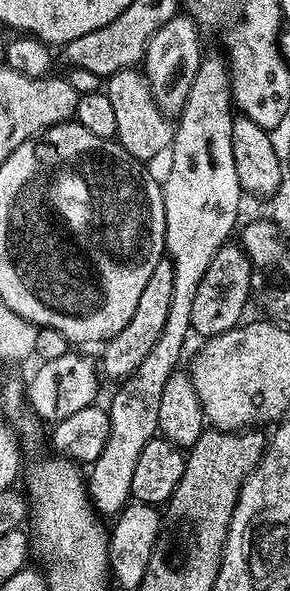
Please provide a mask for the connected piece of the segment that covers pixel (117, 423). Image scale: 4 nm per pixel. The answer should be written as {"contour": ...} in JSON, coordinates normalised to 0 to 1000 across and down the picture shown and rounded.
{"contour":[[[762,88],[700,95],[690,120],[676,134],[662,134],[662,147],[648,154],[648,168],[634,168],[628,190],[610,193],[600,220],[600,244],[579,254],[586,266],[586,294],[572,306],[555,308],[559,335],[566,337],[566,371],[572,372],[572,426],[569,433],[593,445],[593,519],[579,526],[579,541],[566,545],[566,560],[552,560],[552,574],[538,574],[538,587],[510,594],[497,614],[469,621],[403,653],[393,673],[372,684],[379,728],[372,746],[359,750],[359,763],[345,763],[345,777],[331,777],[303,794],[303,826],[310,846],[324,849],[341,870],[403,871],[434,860],[452,846],[455,802],[469,792],[469,777],[483,777],[483,763],[497,763],[497,750],[510,750],[545,733],[552,716],[552,668],[566,668],[566,648],[607,628],[614,609],[628,604],[628,589],[641,584],[641,569],[662,558],[662,506],[676,506],[676,491],[690,487],[690,472],[703,472],[703,459],[717,459],[717,445],[766,415],[810,399],[821,374],[821,352],[834,347],[841,325],[828,303],[814,296],[814,272],[803,267],[800,215],[810,193],[800,190],[793,162],[793,113]]]}

